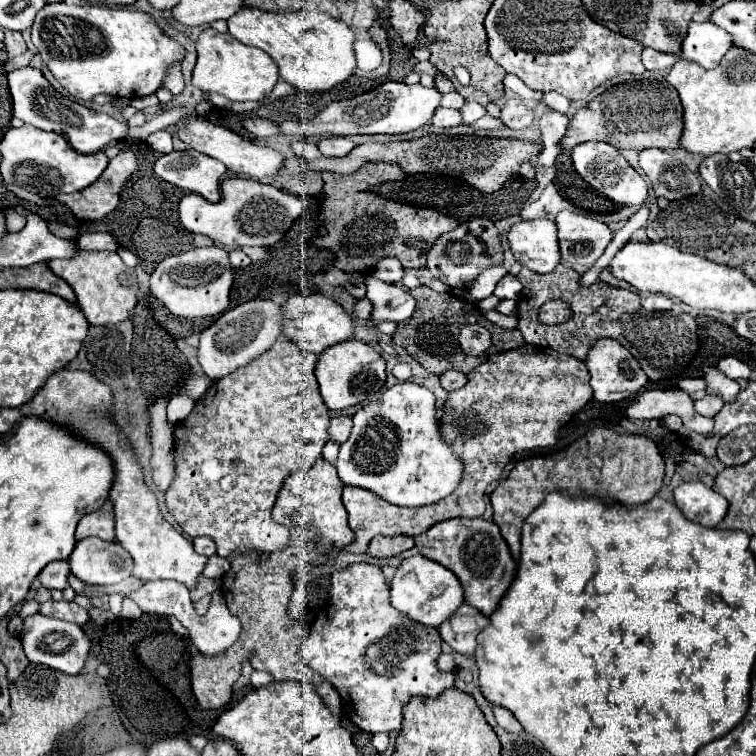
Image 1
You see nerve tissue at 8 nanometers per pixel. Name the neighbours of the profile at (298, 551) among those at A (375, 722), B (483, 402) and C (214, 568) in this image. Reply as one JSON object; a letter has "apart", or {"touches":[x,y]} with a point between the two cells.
{"A":{"touches":[326,681]},"B":{"touches":[349,526]},"C":{"touches":[228,570]}}

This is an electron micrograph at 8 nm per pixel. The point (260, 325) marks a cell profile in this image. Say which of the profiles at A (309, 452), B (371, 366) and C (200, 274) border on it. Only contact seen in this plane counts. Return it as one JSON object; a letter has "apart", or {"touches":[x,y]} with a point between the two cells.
{"A":{"touches":[248,362]},"B":"apart","C":{"touches":[220,315]}}

